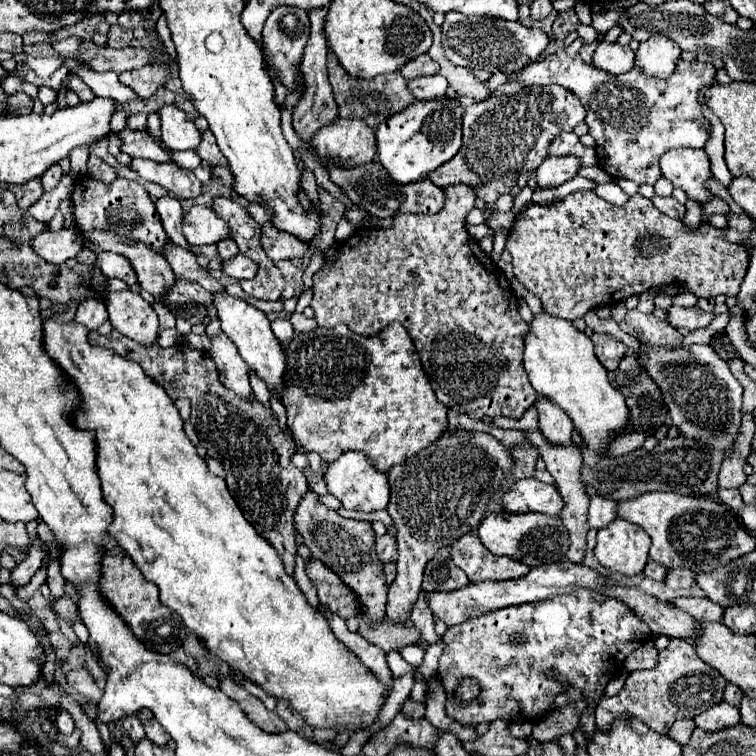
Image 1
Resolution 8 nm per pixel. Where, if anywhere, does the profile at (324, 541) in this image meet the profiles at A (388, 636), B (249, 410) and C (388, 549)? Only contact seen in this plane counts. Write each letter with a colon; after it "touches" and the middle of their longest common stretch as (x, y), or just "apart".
A: touches (374, 625)
B: touches (296, 509)
C: touches (376, 553)

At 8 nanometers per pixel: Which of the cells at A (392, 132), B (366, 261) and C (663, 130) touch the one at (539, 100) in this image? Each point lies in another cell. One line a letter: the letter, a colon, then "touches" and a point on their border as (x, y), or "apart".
A: touches (459, 148)
B: touches (465, 185)
C: touches (565, 89)

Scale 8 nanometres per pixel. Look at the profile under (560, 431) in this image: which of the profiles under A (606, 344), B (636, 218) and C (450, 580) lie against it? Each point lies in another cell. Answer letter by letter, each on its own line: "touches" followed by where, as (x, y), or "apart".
A: apart
B: apart
C: apart

